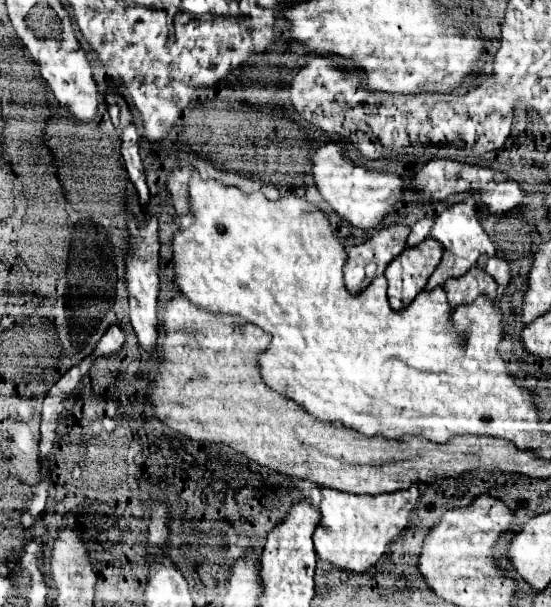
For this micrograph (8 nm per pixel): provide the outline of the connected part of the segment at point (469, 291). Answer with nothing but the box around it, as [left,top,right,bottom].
[444,267,498,307]

